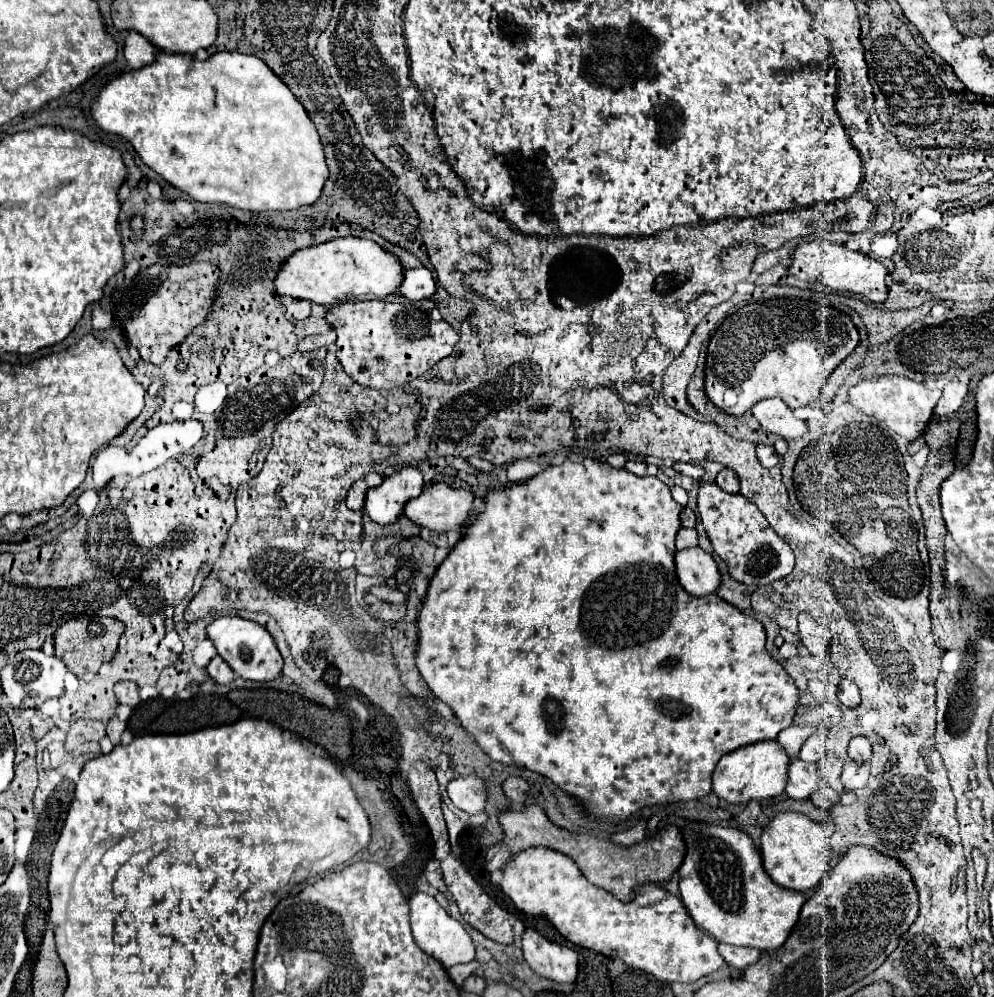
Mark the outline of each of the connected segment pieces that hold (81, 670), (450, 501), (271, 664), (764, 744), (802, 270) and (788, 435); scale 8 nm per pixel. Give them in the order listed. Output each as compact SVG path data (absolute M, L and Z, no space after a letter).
M79 616L79 618L67 620L55 632L55 656L59 660L63 660L75 676L83 676L87 672L97 672L103 662L109 662L113 658L113 652L117 650L123 630L125 630L125 626L115 618Z
M437 482L437 488L423 488L421 496L409 500L403 508L403 516L437 532L461 532L461 526L469 518L471 508L473 492Z
M237 616L215 618L207 626L207 636L215 644L219 656L235 670L237 676L241 676L245 680L275 680L281 674L283 658L275 646L275 640L257 622L243 620Z
M761 740L723 756L713 772L713 792L727 802L765 800L783 792L791 758L777 740Z
M811 240L811 242L803 242L795 248L793 254L793 264L789 268L789 272L805 282L823 282L825 286L829 286L831 290L847 290L853 292L861 298L867 298L871 302L885 302L887 300L887 284L885 284L885 276L889 274L889 270L875 258L861 254L861 252L853 252L847 250L845 246L827 242L827 240Z
M769 398L751 408L753 416L759 420L759 424L785 440L797 440L807 432L807 424L803 420L797 420L791 412L791 408L779 398Z

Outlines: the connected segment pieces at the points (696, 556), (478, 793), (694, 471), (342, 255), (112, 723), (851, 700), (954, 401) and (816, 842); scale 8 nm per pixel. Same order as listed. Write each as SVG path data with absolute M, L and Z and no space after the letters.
M699 546L675 554L677 576L691 596L713 594L721 586L721 572L711 554Z
M473 774L453 778L447 784L447 794L451 802L467 814L477 814L485 810L485 784Z
M675 462L673 468L677 472L681 472L681 474L687 474L687 476L695 478L695 480L701 480L701 476L705 474L705 470L701 466L697 466L697 464L681 464L681 462Z
M335 238L289 256L275 278L275 290L283 296L309 300L321 306L333 306L359 298L387 298L399 294L403 266L399 260L379 248L373 240Z
M113 716L111 720L109 720L109 724L107 724L107 736L109 736L109 740L113 742L113 744L119 744L121 742L121 734L123 734L123 730L126 729L126 722L121 722L117 716Z
M843 680L843 682L839 684L837 696L839 696L839 702L841 702L843 706L847 706L847 708L857 708L857 706L861 704L859 688L857 688L853 682L849 682L849 680Z
M957 380L949 382L949 384L943 388L943 396L941 396L941 400L937 402L937 406L935 406L935 414L937 414L937 416L947 416L947 414L957 412L957 410L961 408L961 404L963 404L965 394L967 394L967 386L965 386L965 384L961 384L961 382L957 382Z
M779 812L761 834L761 854L767 874L783 888L807 892L819 884L829 870L831 832L799 812Z

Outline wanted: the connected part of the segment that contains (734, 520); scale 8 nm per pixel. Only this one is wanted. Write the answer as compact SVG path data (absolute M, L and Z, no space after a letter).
M701 482L697 506L713 550L725 560L729 574L737 582L743 582L747 586L767 586L793 572L795 556L791 546L777 536L755 502L751 502L743 494L723 492L715 482Z

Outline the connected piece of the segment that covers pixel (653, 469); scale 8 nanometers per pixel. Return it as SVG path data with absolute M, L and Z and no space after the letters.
M629 460L625 464L625 468L637 476L655 476L657 474L657 466L655 464L649 464L649 462L643 462L643 460Z

